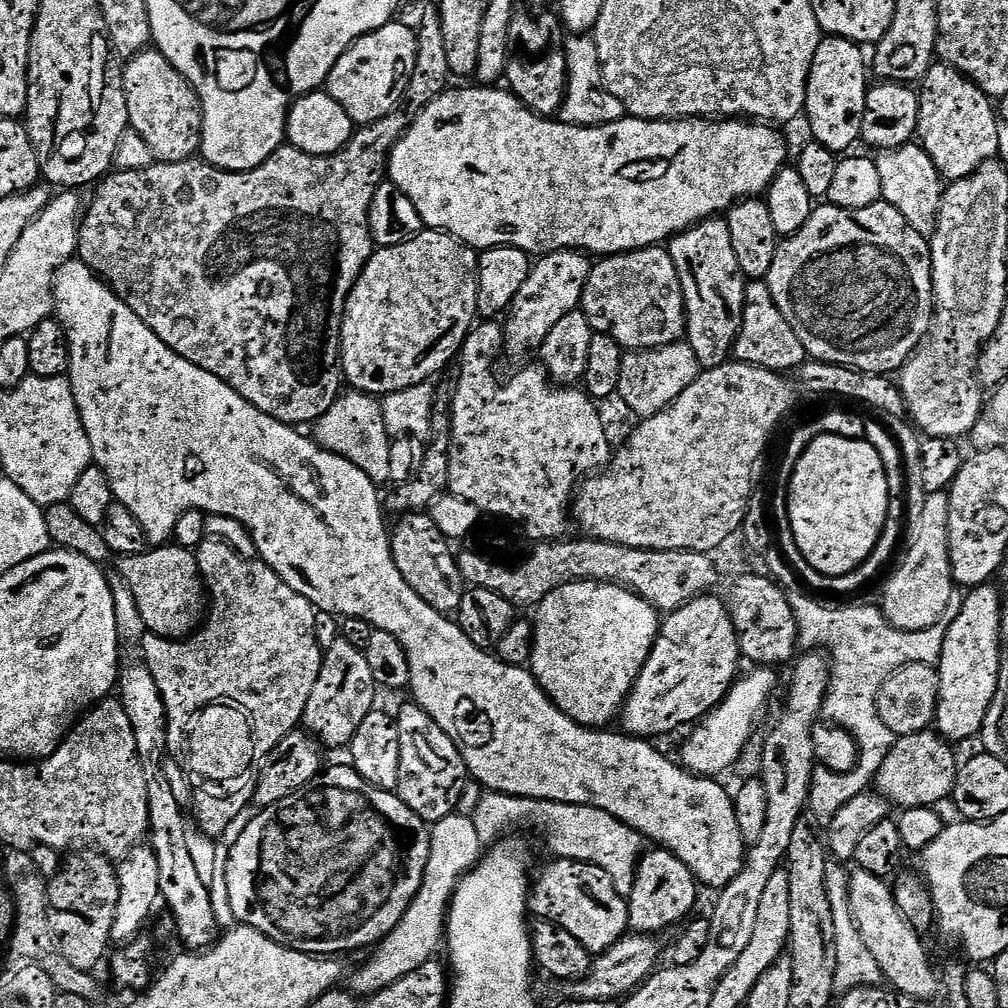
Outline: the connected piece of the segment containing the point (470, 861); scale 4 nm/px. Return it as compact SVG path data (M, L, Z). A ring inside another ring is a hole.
M456 812L435 821L430 828L431 850L429 860L421 877L420 888L413 896L406 914L399 920L398 926L390 935L381 940L373 951L372 959L358 967L347 980L349 991L355 995L371 996L393 985L398 980L424 963L431 961L436 950L441 949L446 932L447 908L451 903L452 893L456 891L464 871L479 863L483 855L483 841L477 827L469 815L462 816ZM358 993L358 994L357 994Z

